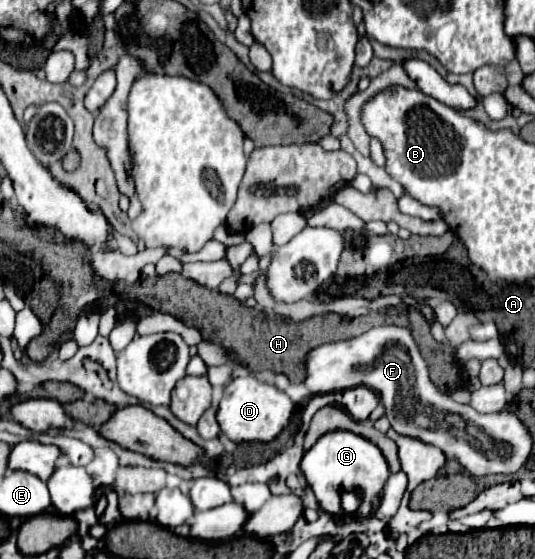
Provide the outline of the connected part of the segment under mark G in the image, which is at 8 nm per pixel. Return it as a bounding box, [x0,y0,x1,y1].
[300,430,390,520]

